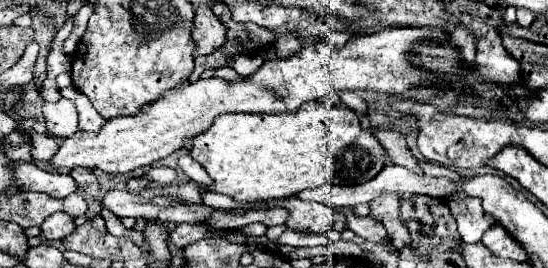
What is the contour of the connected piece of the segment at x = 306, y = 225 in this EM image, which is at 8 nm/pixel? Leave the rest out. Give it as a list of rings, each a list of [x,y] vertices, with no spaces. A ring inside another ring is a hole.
[[[297,196],[269,199],[267,202],[275,208],[287,208],[291,214],[287,226],[301,232],[329,232],[335,222],[333,210],[321,202],[303,202]]]

